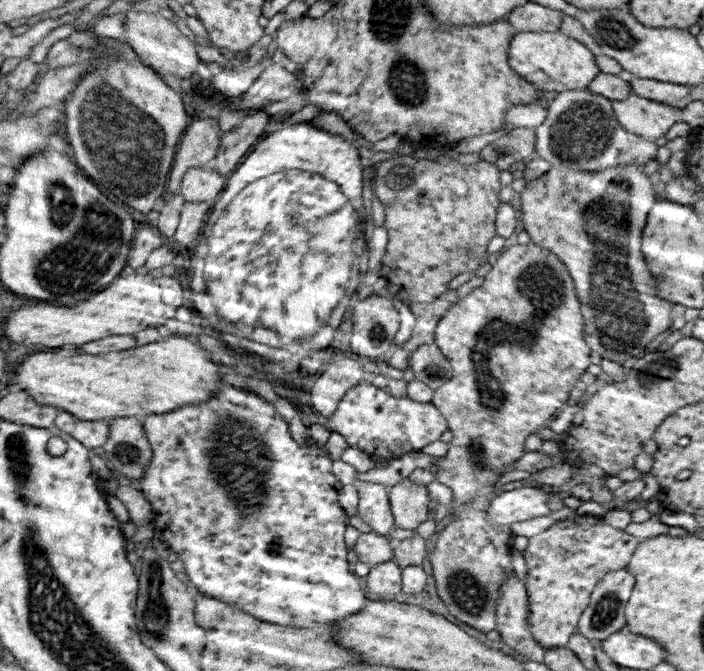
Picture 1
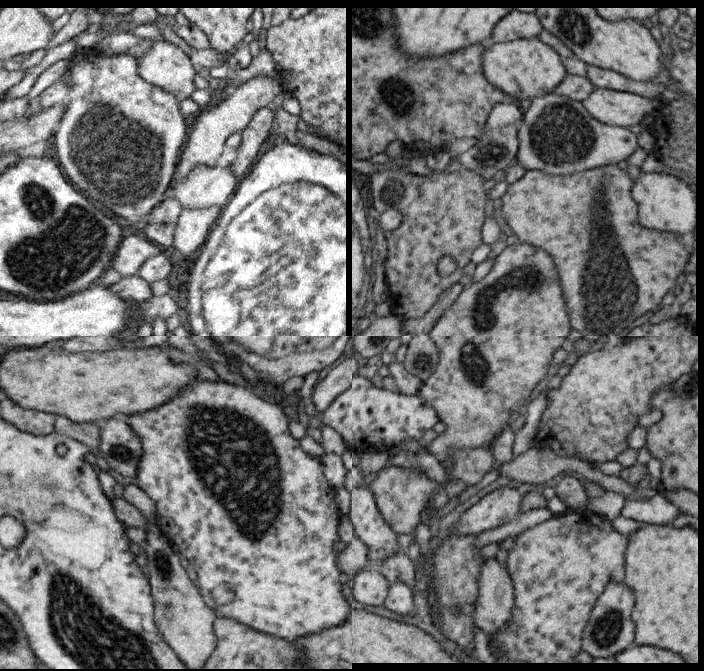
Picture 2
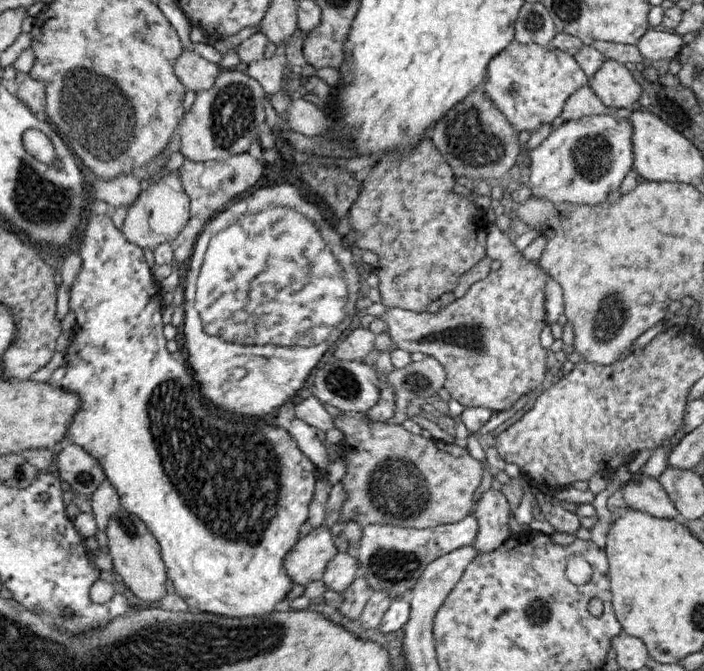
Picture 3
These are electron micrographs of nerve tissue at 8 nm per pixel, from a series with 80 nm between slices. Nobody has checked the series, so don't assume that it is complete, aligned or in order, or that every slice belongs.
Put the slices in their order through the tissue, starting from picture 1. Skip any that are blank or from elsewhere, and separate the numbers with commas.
1, 2, 3

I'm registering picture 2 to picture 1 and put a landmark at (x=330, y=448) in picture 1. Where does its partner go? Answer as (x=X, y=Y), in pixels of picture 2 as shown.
(x=325, y=451)

